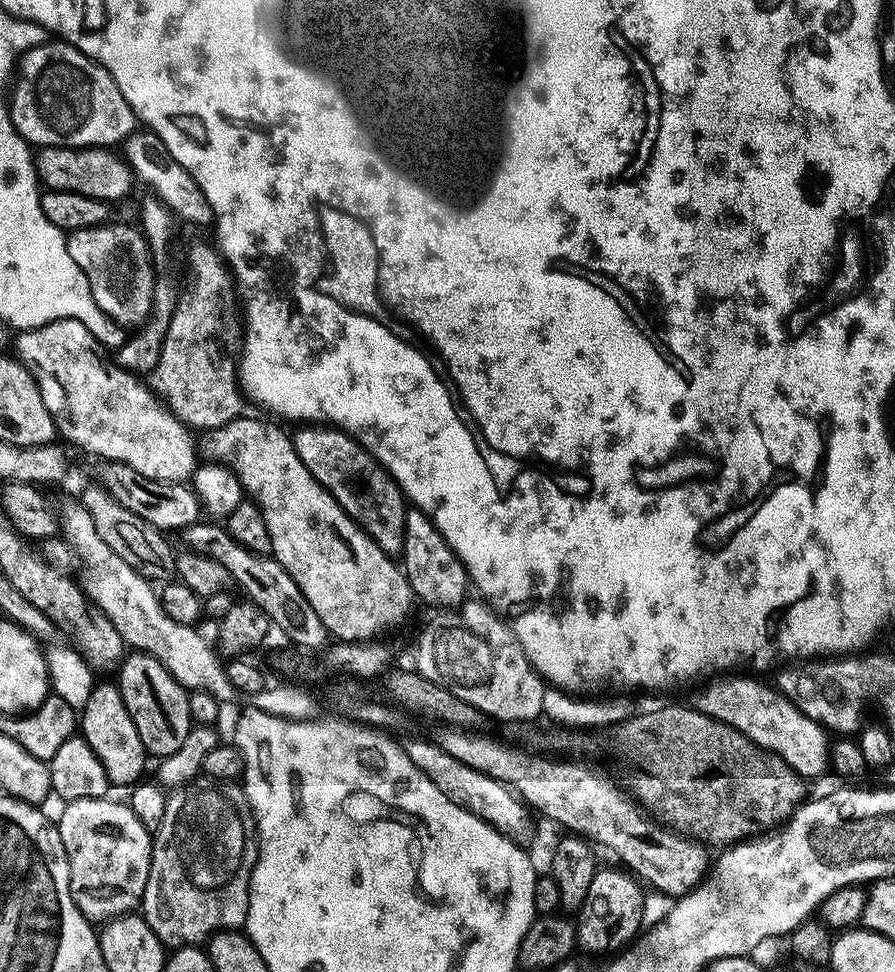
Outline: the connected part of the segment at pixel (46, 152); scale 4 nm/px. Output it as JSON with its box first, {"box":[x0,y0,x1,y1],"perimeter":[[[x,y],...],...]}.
{"box":[35,147,134,202],"perimeter":[[[111,147],[102,148],[40,148],[35,153],[36,177],[47,191],[66,190],[70,194],[86,194],[115,202],[132,192],[134,173],[128,161]]]}

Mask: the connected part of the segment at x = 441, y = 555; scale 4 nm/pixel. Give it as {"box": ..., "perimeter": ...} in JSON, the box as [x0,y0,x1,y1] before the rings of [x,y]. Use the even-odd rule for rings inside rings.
{"box":[402,506,470,610],"perimeter":[[[412,506],[406,514],[406,534],[402,553],[404,577],[412,588],[412,595],[424,604],[433,604],[436,610],[452,610],[465,603],[464,596],[470,592],[470,581],[464,564],[454,554],[425,512]],[[404,559],[404,560],[403,560]]]}

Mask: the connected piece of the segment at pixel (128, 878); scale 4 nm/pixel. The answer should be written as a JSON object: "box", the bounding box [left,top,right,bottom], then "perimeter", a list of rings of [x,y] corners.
{"box":[58,798,153,918],"perimeter":[[[86,798],[70,800],[63,805],[64,813],[58,819],[62,846],[66,846],[66,858],[70,862],[70,890],[76,901],[83,901],[84,892],[88,896],[96,896],[100,903],[100,912],[104,918],[117,914],[128,914],[132,908],[141,903],[146,890],[146,878],[150,878],[152,863],[153,833],[134,814],[132,807],[121,800],[113,798]]]}

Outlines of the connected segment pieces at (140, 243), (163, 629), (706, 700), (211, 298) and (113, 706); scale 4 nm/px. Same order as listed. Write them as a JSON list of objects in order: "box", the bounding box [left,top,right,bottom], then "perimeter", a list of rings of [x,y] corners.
[{"box":[67,222,156,330],"perimeter":[[[109,222],[93,228],[83,228],[67,233],[70,258],[78,262],[82,274],[86,274],[86,282],[90,286],[90,294],[94,294],[94,302],[98,310],[102,310],[108,319],[114,321],[125,330],[136,330],[152,313],[156,267],[152,264],[152,250],[139,227],[128,224]]]},{"box":[62,502,238,706],"perimeter":[[[72,502],[62,508],[62,536],[68,541],[80,558],[81,565],[88,567],[88,581],[82,587],[88,599],[96,604],[114,622],[114,630],[122,634],[125,645],[129,649],[145,652],[152,656],[174,677],[183,688],[194,692],[210,694],[221,705],[228,706],[238,699],[234,682],[230,682],[225,661],[216,657],[208,640],[195,627],[174,622],[163,609],[157,589],[153,581],[138,574],[102,538],[98,538],[98,530],[90,519],[90,514],[79,502]]]},{"box":[694,674,829,778],"perimeter":[[[728,674],[723,678],[709,679],[705,688],[697,690],[694,706],[710,718],[734,726],[734,730],[746,734],[766,751],[778,754],[798,775],[811,778],[826,772],[829,733],[818,722],[806,718],[806,714],[780,695],[775,687],[768,685],[767,688],[751,678],[756,679],[748,674]]]},{"box":[150,240,246,430],"perimeter":[[[200,240],[188,248],[186,256],[186,279],[182,284],[180,301],[174,310],[174,318],[170,318],[170,326],[162,342],[162,354],[158,358],[158,366],[150,374],[150,387],[161,400],[167,404],[182,423],[189,429],[207,430],[221,428],[231,420],[241,419],[240,412],[246,405],[240,386],[240,364],[245,347],[246,324],[243,319],[236,320],[238,312],[238,285],[232,269],[224,259],[215,243],[207,244]]]},{"box":[78,683,146,786],"perimeter":[[[93,683],[90,698],[86,698],[83,708],[78,712],[78,732],[88,743],[90,750],[98,754],[98,762],[102,762],[102,770],[106,770],[109,785],[131,786],[145,775],[146,753],[142,738],[138,738],[134,718],[130,718],[130,710],[126,710],[126,702],[122,702],[119,683]]]}]

